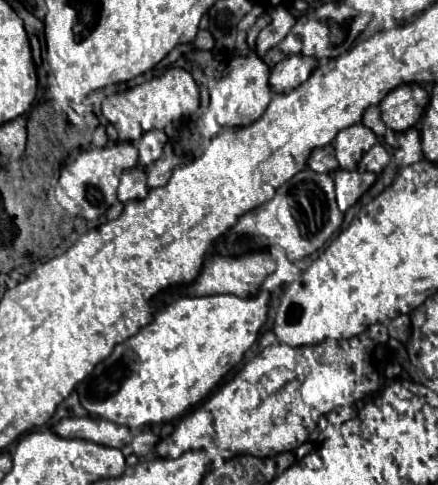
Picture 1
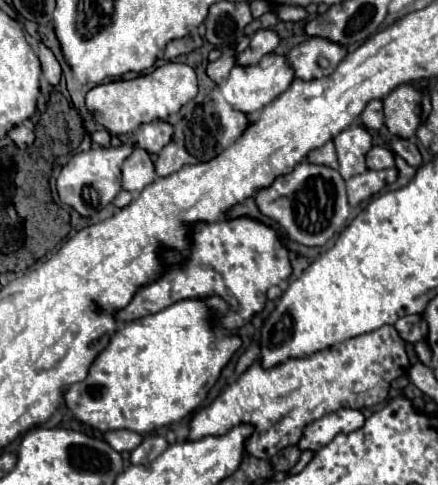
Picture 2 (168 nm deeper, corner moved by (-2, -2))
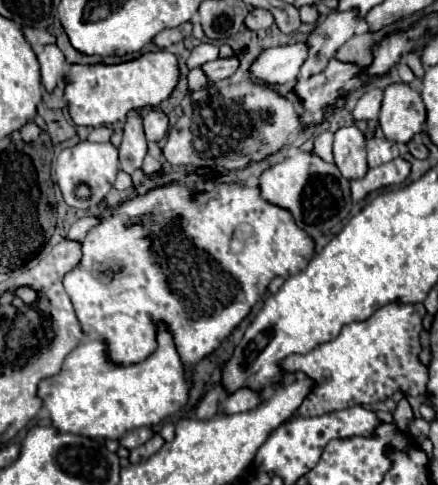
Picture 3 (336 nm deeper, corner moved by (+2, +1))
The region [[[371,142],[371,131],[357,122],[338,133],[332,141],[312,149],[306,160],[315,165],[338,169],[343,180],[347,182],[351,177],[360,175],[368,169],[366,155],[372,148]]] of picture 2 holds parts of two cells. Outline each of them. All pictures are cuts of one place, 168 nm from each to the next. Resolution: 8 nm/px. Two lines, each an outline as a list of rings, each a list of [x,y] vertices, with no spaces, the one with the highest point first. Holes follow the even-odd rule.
[[[359,122],[352,124],[348,129],[334,137],[333,143],[338,157],[338,170],[345,182],[368,169],[366,155],[372,148],[371,142],[371,131],[368,131]]]
[[[333,140],[327,141],[327,144],[321,147],[312,149],[307,154],[306,160],[315,163],[315,165],[325,165],[325,167],[331,167],[331,169],[338,169],[338,157]]]

